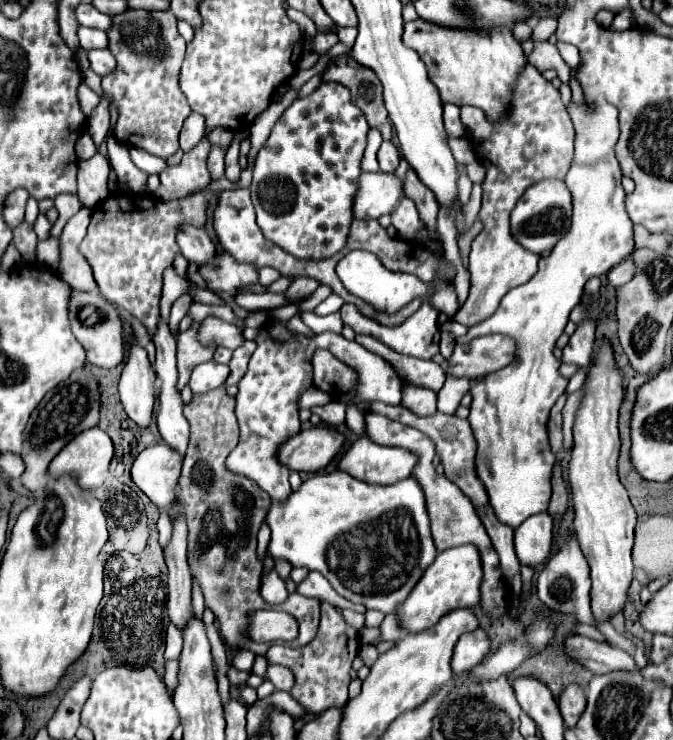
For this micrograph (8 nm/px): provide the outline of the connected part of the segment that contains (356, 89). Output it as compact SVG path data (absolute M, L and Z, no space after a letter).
M340 59L330 65L322 77L324 81L336 81L346 85L352 91L354 103L362 109L366 121L370 127L378 129L384 137L384 141L390 141L392 137L392 123L388 119L384 101L382 101L382 87L378 77L372 69L366 69L362 65L356 65L352 61Z

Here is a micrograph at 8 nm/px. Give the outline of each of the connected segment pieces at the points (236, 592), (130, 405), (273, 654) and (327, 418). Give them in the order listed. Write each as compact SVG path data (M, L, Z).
M244 341L238 349L234 349L226 383L208 393L194 393L192 401L184 407L184 415L190 421L190 445L178 483L180 503L172 507L170 515L184 511L188 517L190 571L192 577L196 577L202 585L206 605L220 621L224 641L234 647L246 647L252 653L264 655L268 647L248 639L242 629L252 613L272 609L260 597L262 561L256 557L256 535L272 499L252 479L228 471L224 463L230 451L238 445L238 423L234 415L236 401L226 393L226 385L236 385L244 377L254 349L254 341Z
M134 341L130 345L130 353L122 369L118 393L128 417L140 429L146 429L152 423L154 401L156 401L154 381L156 381L156 373L148 361L148 355Z
M322 601L322 619L316 639L308 643L308 647L280 647L272 645L266 653L268 661L274 661L278 665L286 665L296 675L296 685L292 687L292 697L310 713L320 715L322 711L330 707L342 707L348 701L348 683L350 683L350 667L354 657L358 655L358 631L354 631L350 625L344 623L342 615L330 605Z
M334 399L334 401L326 403L326 405L312 407L312 413L320 415L320 419L322 419L326 425L330 425L330 427L340 427L340 425L346 423L346 407L348 407L348 403Z

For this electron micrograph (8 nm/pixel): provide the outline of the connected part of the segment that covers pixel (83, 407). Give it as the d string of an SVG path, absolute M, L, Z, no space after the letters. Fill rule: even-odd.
M84 369L80 373L72 373L64 383L46 393L42 403L32 411L28 425L24 429L24 449L22 459L26 463L26 471L22 475L22 483L26 489L40 489L48 483L48 465L62 451L66 443L70 443L84 429L96 427L100 421L100 385L98 379Z

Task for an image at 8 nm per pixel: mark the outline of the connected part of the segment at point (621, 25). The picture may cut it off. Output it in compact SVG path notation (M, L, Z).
M624 9L624 11L620 11L620 13L616 13L616 17L614 17L614 21L612 21L612 25L610 25L610 29L628 29L630 25L632 25L632 19L634 19L634 15L632 15L632 11L630 9Z

